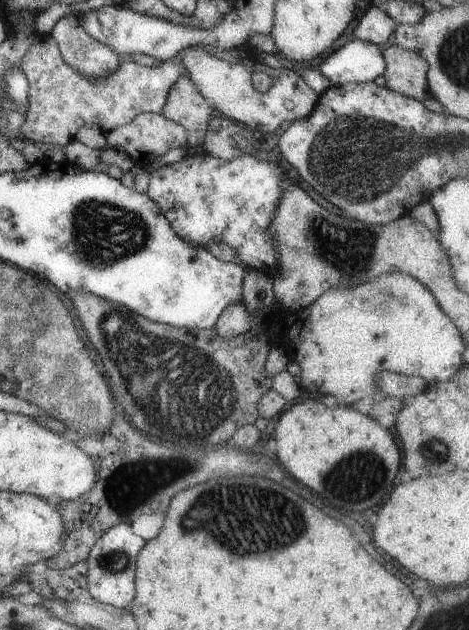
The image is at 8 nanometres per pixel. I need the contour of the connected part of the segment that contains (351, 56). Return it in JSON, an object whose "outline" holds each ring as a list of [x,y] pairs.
{"outline":[[[353,39],[339,47],[334,53],[331,53],[317,69],[331,84],[340,86],[344,83],[373,82],[377,75],[382,75],[385,62],[378,46],[366,41]]]}

